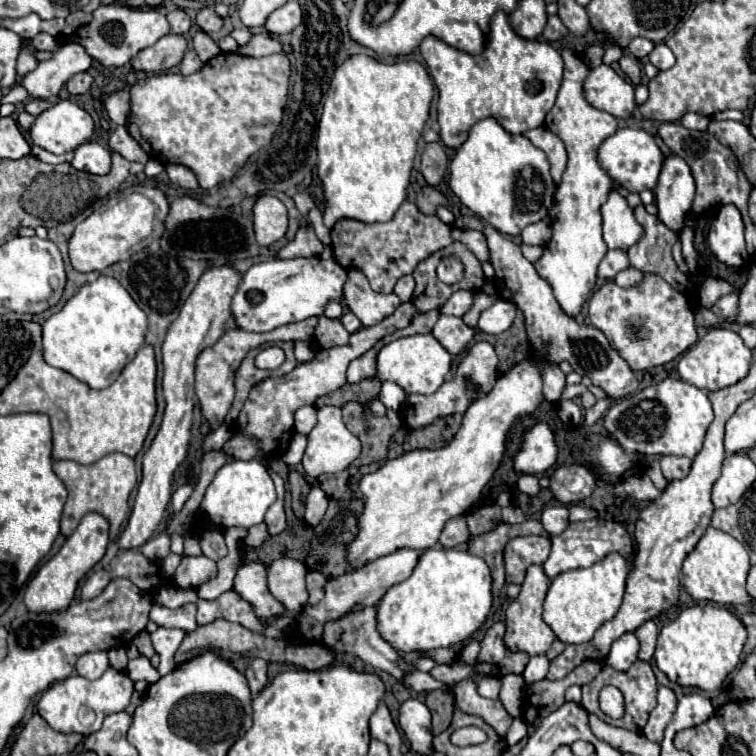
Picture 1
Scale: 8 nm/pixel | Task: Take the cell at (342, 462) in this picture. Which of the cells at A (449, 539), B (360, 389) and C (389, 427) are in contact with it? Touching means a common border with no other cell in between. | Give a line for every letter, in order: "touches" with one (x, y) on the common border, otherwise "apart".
A: apart
B: touches (330, 405)
C: touches (352, 433)

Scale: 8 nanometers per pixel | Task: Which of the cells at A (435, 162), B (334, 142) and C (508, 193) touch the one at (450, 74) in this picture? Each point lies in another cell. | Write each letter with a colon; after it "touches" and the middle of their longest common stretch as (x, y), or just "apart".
A: touches (444, 146)
B: touches (430, 77)
C: touches (487, 118)

